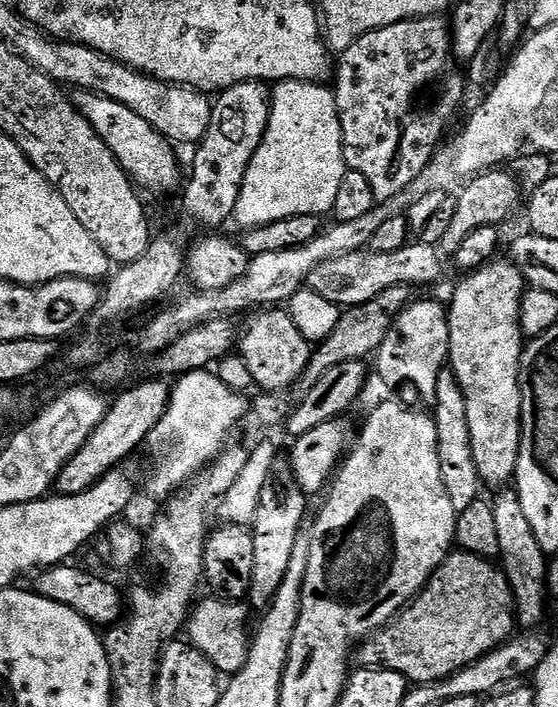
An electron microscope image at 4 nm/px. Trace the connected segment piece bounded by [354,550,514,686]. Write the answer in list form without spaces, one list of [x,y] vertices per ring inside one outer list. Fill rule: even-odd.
[[[453,551],[444,563],[432,573],[431,580],[411,605],[404,609],[391,624],[380,629],[359,645],[354,660],[360,668],[389,668],[403,672],[413,685],[435,684],[437,680],[453,676],[460,668],[474,664],[488,652],[513,635],[514,601],[512,587],[504,577],[503,567],[469,552]]]

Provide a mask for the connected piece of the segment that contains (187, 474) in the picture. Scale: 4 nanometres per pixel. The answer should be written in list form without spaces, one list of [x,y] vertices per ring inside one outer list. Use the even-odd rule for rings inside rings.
[[[215,371],[185,372],[183,376],[179,377],[172,388],[168,412],[162,418],[162,422],[158,422],[158,426],[152,431],[150,437],[153,456],[152,468],[156,471],[156,480],[149,482],[149,494],[157,496],[160,502],[164,502],[179,492],[183,485],[187,484],[196,473],[201,472],[206,465],[212,463],[216,459],[216,455],[226,447],[226,441],[229,439],[228,431],[231,428],[233,431],[239,425],[249,407],[249,401],[241,393],[226,386],[226,382],[219,380]]]

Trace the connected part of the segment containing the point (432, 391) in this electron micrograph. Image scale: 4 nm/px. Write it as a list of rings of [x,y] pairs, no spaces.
[[[413,299],[407,308],[402,310],[380,349],[374,354],[376,368],[384,380],[405,380],[416,387],[420,396],[425,396],[428,402],[435,401],[438,390],[438,374],[448,364],[448,347],[450,346],[450,326],[448,325],[448,308],[436,300]]]

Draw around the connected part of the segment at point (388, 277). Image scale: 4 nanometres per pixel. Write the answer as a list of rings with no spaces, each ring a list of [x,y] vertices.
[[[409,242],[402,250],[393,252],[351,252],[338,258],[330,258],[330,262],[322,262],[322,266],[308,275],[307,287],[322,294],[326,302],[334,302],[341,310],[347,310],[378,298],[382,290],[390,290],[394,286],[432,284],[443,274],[444,263],[446,260],[441,249],[432,244]]]

